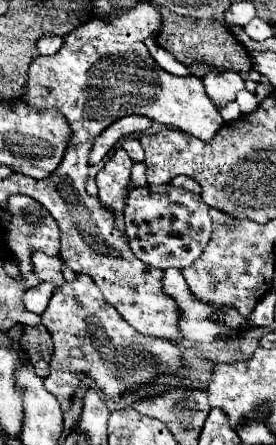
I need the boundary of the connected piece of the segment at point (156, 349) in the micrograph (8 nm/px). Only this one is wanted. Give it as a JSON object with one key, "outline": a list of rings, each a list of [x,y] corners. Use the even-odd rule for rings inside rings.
{"outline":[[[76,274],[74,282],[58,286],[40,318],[54,340],[50,376],[44,380],[44,386],[58,398],[62,410],[70,408],[80,376],[96,380],[96,388],[102,390],[108,400],[116,402],[126,390],[140,390],[150,384],[154,376],[178,374],[178,370],[184,368],[182,352],[176,344],[164,338],[144,336],[128,326],[128,322],[124,322],[106,302],[104,294],[88,274]]]}

